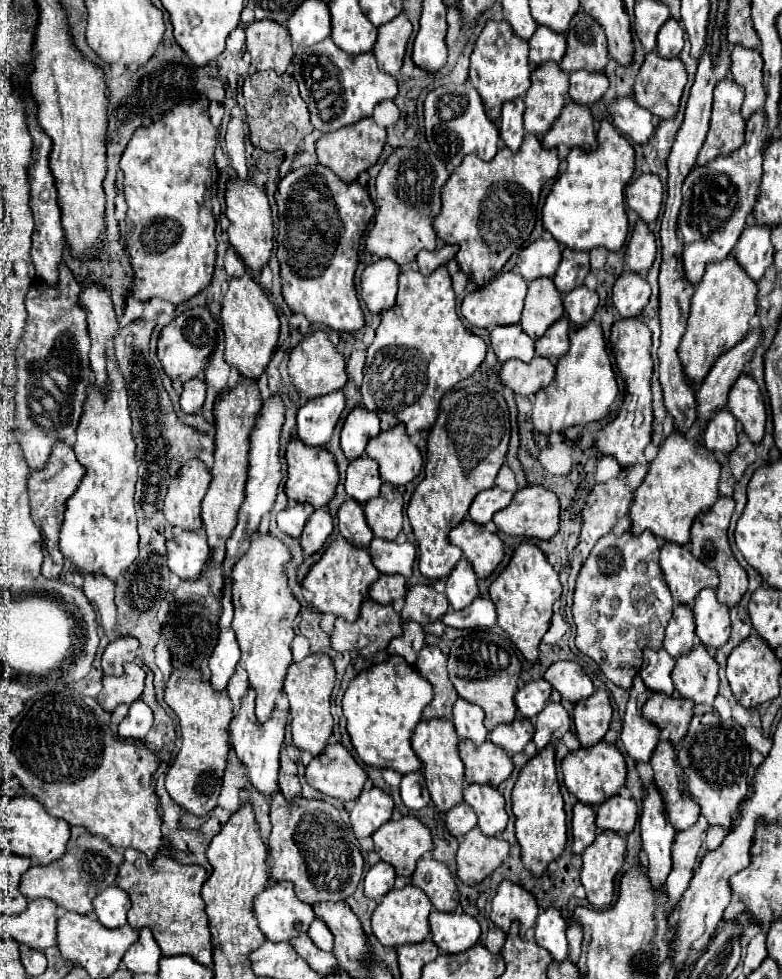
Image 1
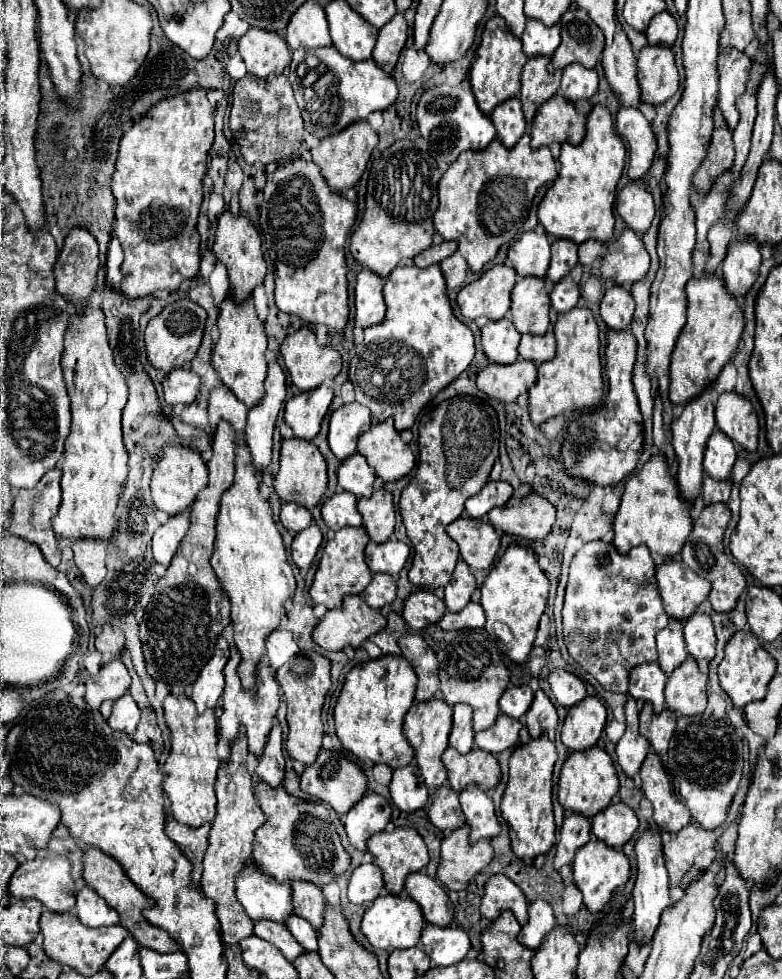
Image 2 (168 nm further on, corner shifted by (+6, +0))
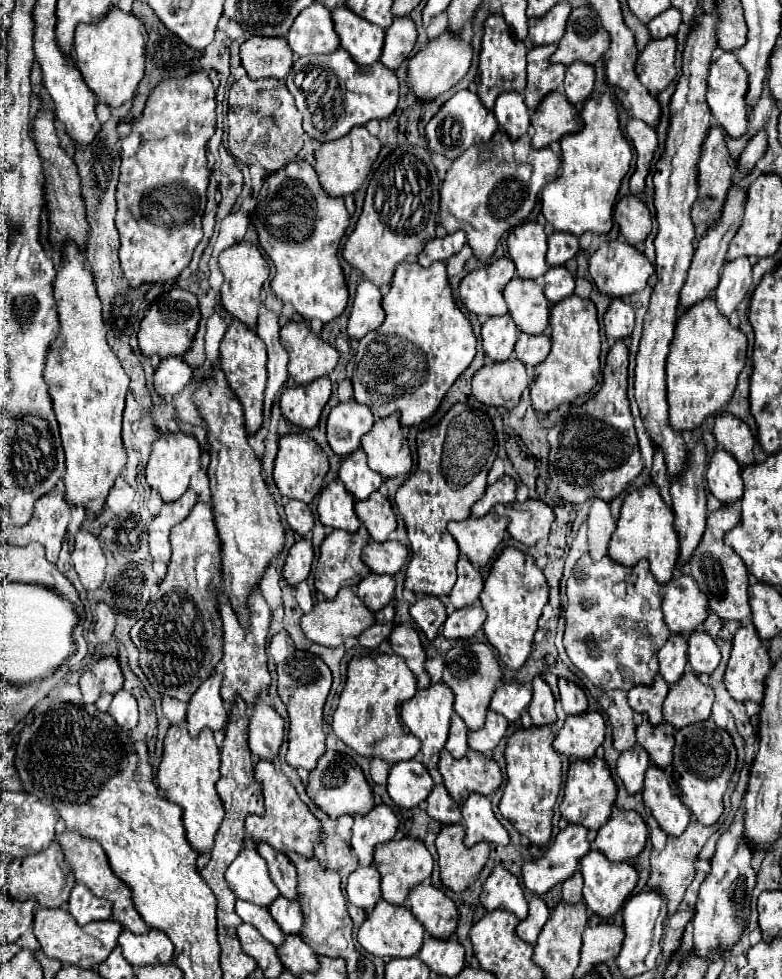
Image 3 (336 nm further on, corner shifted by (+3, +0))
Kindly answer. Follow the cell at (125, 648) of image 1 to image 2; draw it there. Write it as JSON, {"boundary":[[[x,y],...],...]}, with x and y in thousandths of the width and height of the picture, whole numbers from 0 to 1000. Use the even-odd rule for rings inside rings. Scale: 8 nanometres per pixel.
{"boundary":[[[133,638],[130,645],[123,651],[123,663],[130,667],[130,679],[136,679],[138,675],[143,675],[146,671],[151,671],[159,665],[159,645],[143,638]]]}

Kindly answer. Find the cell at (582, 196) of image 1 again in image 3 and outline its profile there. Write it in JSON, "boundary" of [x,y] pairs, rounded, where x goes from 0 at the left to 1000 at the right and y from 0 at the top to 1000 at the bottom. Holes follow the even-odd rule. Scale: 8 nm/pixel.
{"boundary":[[[779,95],[753,99],[740,117],[746,122],[746,134],[728,136],[717,142],[717,162],[720,162],[717,164],[717,179],[712,179],[694,193],[694,213],[692,216],[694,216],[697,224],[710,234],[710,238],[702,240],[702,256],[699,256],[699,271],[705,271],[705,273],[707,271],[723,271],[723,267],[728,267],[730,263],[738,260],[738,256],[740,256],[740,244],[738,242],[746,240],[748,236],[771,238],[771,240],[781,236],[781,232],[784,232],[784,209],[786,209],[794,185],[802,179],[804,166],[809,162],[807,150],[804,150],[804,146],[797,140],[794,130],[792,130],[789,109],[786,109]]]}

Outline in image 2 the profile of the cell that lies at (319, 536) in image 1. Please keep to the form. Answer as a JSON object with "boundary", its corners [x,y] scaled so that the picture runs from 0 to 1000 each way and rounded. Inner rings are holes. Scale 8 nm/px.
{"boundary":[[[399,534],[394,540],[384,542],[376,549],[376,553],[373,553],[373,571],[384,579],[386,585],[394,583],[394,579],[399,577],[409,555],[412,555],[412,544],[409,544],[404,534]]]}

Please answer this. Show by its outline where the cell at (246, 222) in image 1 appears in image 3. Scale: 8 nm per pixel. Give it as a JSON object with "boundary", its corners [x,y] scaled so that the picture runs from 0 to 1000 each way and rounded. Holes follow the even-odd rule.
{"boundary":[[[313,246],[303,248],[303,250],[280,258],[277,273],[285,281],[285,289],[283,289],[283,297],[280,297],[285,316],[290,316],[290,320],[295,320],[303,328],[326,336],[329,320],[331,320],[331,314],[334,314],[334,293],[336,293],[336,287],[344,283],[341,267],[336,265],[331,252],[313,248]]]}

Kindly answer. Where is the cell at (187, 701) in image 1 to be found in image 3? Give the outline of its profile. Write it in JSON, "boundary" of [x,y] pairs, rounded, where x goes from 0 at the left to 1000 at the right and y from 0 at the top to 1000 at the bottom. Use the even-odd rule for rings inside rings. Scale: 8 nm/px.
{"boundary":[[[237,736],[216,745],[211,753],[208,775],[201,785],[203,804],[211,808],[211,814],[219,820],[231,822],[234,839],[239,845],[239,859],[252,871],[270,871],[275,861],[275,851],[285,839],[285,820],[275,808],[275,800],[280,796],[280,765],[275,761],[272,749],[260,747],[252,755],[244,755],[239,749]]]}

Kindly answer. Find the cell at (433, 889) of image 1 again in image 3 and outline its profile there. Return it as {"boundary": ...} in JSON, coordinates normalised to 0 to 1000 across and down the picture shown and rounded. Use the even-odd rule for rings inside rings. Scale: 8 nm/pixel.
{"boundary":[[[533,904],[523,912],[523,928],[543,951],[556,959],[572,959],[584,947],[584,926],[582,922],[554,904]]]}

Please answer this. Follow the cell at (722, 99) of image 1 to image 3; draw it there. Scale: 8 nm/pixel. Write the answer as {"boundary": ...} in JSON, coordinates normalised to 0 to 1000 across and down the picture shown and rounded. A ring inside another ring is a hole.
{"boundary":[[[909,130],[907,132],[907,138],[899,146],[899,152],[896,152],[896,160],[894,160],[894,169],[891,169],[891,189],[894,189],[894,199],[891,199],[891,205],[886,207],[886,228],[889,228],[889,238],[891,238],[891,244],[896,244],[902,240],[902,236],[907,232],[912,232],[912,228],[919,224],[922,220],[922,213],[925,213],[925,207],[930,203],[930,195],[935,191],[935,179],[937,179],[937,171],[932,166],[932,154],[927,150],[927,138],[925,138],[925,132],[922,130]]]}

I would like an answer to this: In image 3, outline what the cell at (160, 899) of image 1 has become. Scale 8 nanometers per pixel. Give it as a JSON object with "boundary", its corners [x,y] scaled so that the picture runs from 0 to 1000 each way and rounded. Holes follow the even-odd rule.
{"boundary":[[[83,849],[83,851],[73,853],[73,861],[81,865],[81,871],[86,875],[88,888],[93,890],[98,902],[111,904],[121,914],[127,914],[127,916],[132,916],[132,918],[137,918],[137,920],[145,922],[145,941],[155,943],[157,947],[162,947],[170,953],[185,953],[185,951],[191,951],[188,943],[178,937],[178,933],[170,926],[170,918],[168,918],[165,906],[152,896],[145,894],[145,890],[139,886],[139,879],[134,875],[134,869],[132,869],[132,865],[121,857],[111,857],[106,853],[101,853],[98,849]]]}

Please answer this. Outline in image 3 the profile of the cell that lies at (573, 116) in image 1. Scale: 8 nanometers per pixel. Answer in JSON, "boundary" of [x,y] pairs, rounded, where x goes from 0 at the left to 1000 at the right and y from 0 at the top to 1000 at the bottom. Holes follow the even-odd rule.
{"boundary":[[[705,93],[697,97],[679,120],[679,130],[684,152],[699,150],[705,144],[715,144],[720,138],[746,132],[735,107],[728,105],[717,93]]]}

